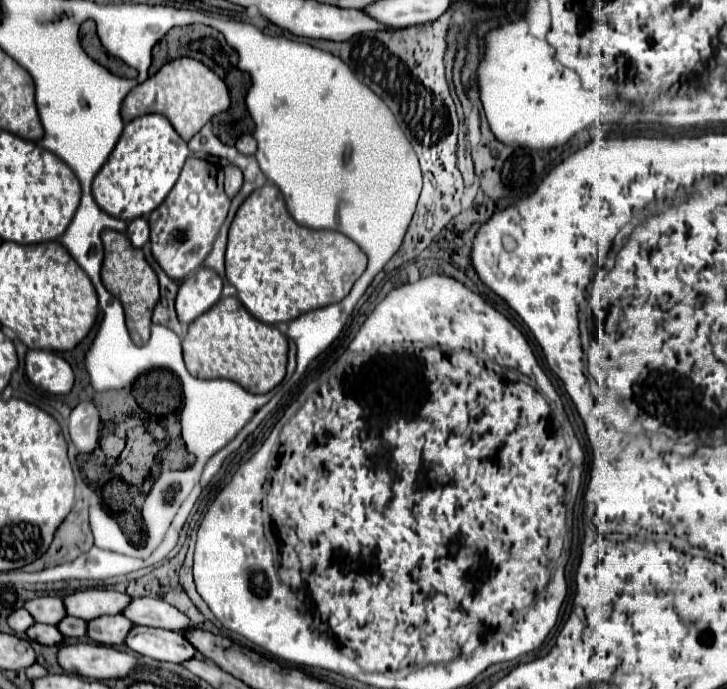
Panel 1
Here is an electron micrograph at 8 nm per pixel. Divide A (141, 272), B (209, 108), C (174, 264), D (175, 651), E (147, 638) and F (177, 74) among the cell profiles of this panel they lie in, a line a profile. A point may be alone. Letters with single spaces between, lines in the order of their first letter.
A
B F
C
D E

